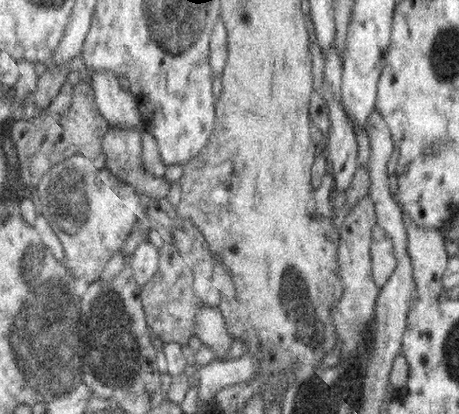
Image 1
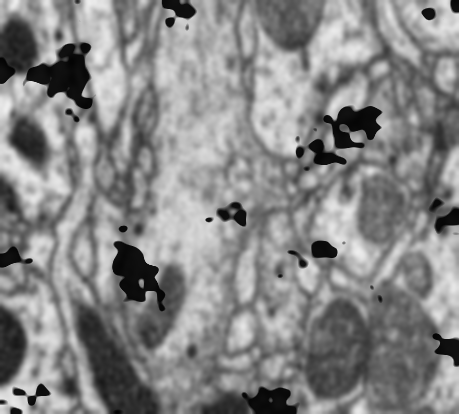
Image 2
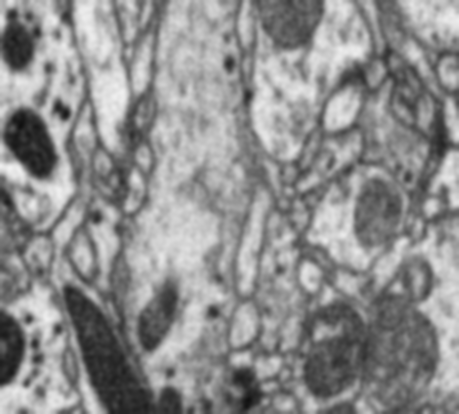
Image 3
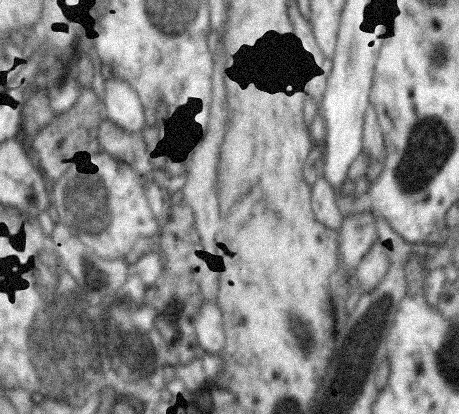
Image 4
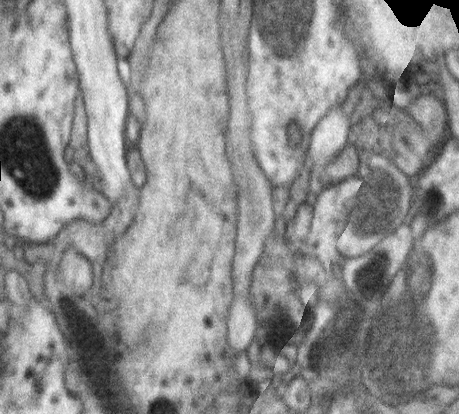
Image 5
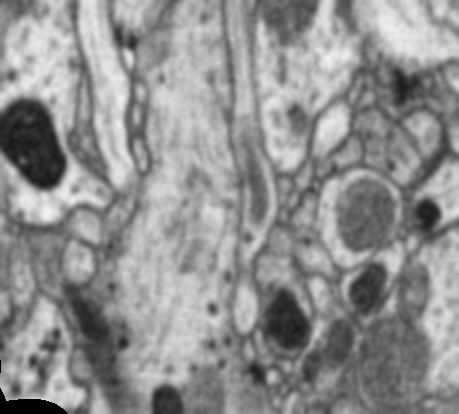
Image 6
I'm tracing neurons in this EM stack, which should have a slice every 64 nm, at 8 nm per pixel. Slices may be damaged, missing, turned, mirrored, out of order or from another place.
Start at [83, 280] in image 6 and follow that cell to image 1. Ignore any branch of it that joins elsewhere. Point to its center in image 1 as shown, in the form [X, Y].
[383, 263]

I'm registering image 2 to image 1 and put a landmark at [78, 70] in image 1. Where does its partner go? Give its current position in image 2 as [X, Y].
[388, 62]

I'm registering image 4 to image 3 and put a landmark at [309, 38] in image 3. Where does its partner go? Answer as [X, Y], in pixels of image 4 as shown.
[152, 28]

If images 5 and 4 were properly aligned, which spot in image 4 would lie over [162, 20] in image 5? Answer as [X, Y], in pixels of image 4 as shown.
[288, 17]

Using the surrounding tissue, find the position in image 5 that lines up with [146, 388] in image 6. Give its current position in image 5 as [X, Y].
[141, 401]

